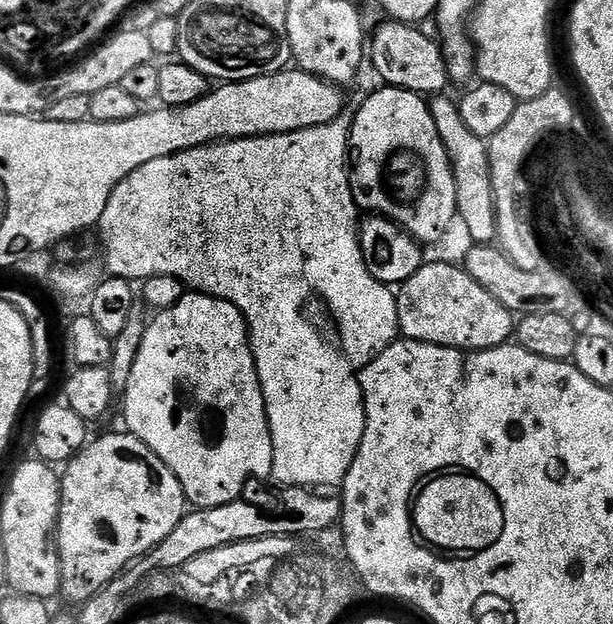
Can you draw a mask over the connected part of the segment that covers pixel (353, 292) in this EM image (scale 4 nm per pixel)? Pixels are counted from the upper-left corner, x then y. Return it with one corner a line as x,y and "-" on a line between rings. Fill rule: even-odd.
332,121
326,125
320,125
319,127
300,129
299,131
291,131
290,133
276,133
275,135
267,135
266,137
244,137
243,139
235,139
234,141
218,141
211,145
188,149
187,151
176,153
170,157
164,157
163,159
151,159
151,163
143,163
143,167
139,167
139,171
131,171
131,175
127,175
127,179
123,179
123,183
119,183
119,187
115,187
115,191
111,191
111,199
107,199
107,207
103,207
103,215
99,222
99,230
101,229
99,253
105,256
106,270
104,272
108,274
108,276
121,277
124,281
130,283
140,283
155,275
171,275
175,279
179,279
186,290
194,293
205,293
209,297
223,299
227,303
239,307
239,311
243,315
243,319
249,328
249,346
251,347
253,358
255,359
255,367
259,375
259,383
263,391
265,410
267,411
267,419
269,420
271,451
273,452
273,472
271,477
272,480
281,481
277,483
280,483
282,486
300,485
302,487
321,487
317,485
333,485
333,487
337,487
345,480
347,471
351,467
351,463
359,451
359,443
363,439
363,431
365,430
365,396
361,390
360,375
367,367
367,363
374,361
385,348
393,344
399,337
399,330
397,328
397,298
394,290
379,279
375,279
375,275
371,275
371,271
363,259
361,235
359,232
359,210
357,201
353,197
353,187
349,183
349,171
351,168
349,125
345,123
343,123
343,125
341,124
342,123
338,123
337,121

